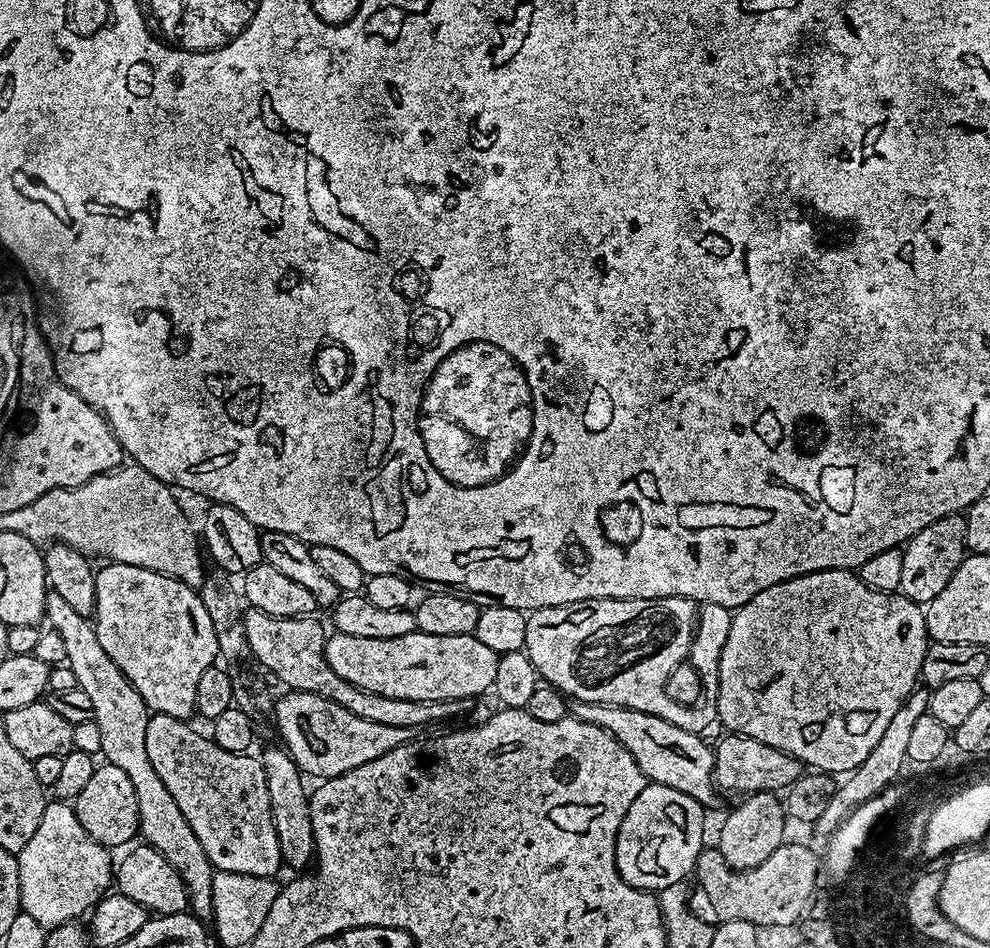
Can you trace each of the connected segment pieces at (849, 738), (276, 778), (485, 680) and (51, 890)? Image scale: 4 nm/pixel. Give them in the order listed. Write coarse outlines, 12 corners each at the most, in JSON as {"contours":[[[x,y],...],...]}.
{"contours":[[[831,568],[732,612],[729,733],[850,774],[925,609]],[[283,746],[258,759],[280,859],[307,869],[316,847],[310,788]],[[333,631],[326,662],[370,694],[479,698],[500,656],[476,635]],[[68,802],[45,803],[16,856],[45,930],[95,908],[114,856]]]}

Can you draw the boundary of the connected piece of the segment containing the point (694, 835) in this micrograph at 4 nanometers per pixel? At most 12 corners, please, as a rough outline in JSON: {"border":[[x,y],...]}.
{"border":[[645,783],[616,839],[618,874],[659,894],[687,881],[706,809]]}

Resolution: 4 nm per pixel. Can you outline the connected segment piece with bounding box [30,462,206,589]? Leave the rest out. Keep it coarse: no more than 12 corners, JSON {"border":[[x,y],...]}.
{"border":[[132,462],[42,494],[61,545],[199,589],[202,544]]}

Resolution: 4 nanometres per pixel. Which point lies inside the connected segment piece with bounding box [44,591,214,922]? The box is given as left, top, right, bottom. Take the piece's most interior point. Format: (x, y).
(119, 711)

